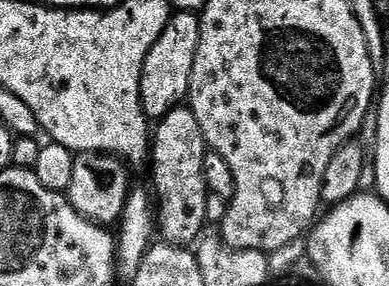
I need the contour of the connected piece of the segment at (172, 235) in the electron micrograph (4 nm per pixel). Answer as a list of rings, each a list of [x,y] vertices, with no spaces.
[[[180,108],[178,110],[170,110],[164,118],[158,119],[156,128],[153,130],[153,149],[149,154],[149,167],[151,166],[151,178],[155,181],[155,190],[153,189],[154,197],[157,199],[157,230],[161,235],[163,233],[162,241],[173,246],[182,246],[184,248],[190,247],[192,244],[198,243],[201,235],[204,233],[203,226],[208,225],[207,221],[207,185],[205,184],[205,172],[203,165],[205,164],[205,156],[209,153],[209,147],[206,140],[203,138],[201,132],[201,124],[197,124],[197,116],[193,116],[190,108]]]

